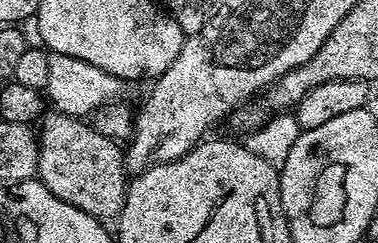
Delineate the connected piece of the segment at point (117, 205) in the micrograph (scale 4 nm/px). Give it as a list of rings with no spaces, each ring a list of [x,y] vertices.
[[[61,112],[47,113],[41,119],[37,135],[37,177],[42,183],[60,200],[80,208],[80,212],[88,212],[99,220],[117,219],[124,208],[128,185],[123,147],[115,139],[96,132],[89,121]]]

